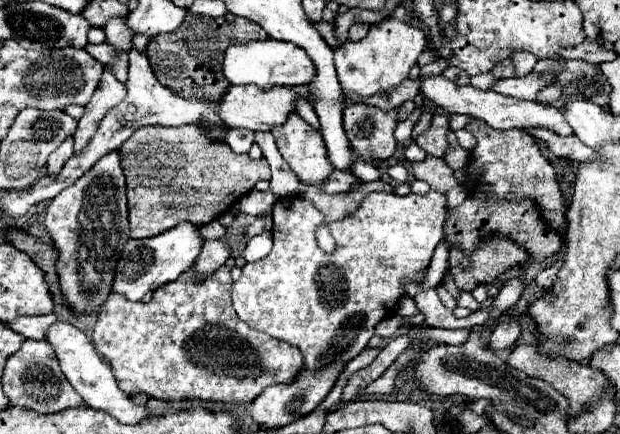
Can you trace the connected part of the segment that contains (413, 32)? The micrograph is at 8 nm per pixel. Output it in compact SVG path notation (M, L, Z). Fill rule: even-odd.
M387 17L385 21L371 25L365 39L355 43L347 41L341 49L335 51L335 67L343 93L345 95L357 93L361 97L371 97L375 93L399 85L403 79L409 77L409 69L417 63L425 45L427 45L427 37L423 29L411 25L409 21Z

